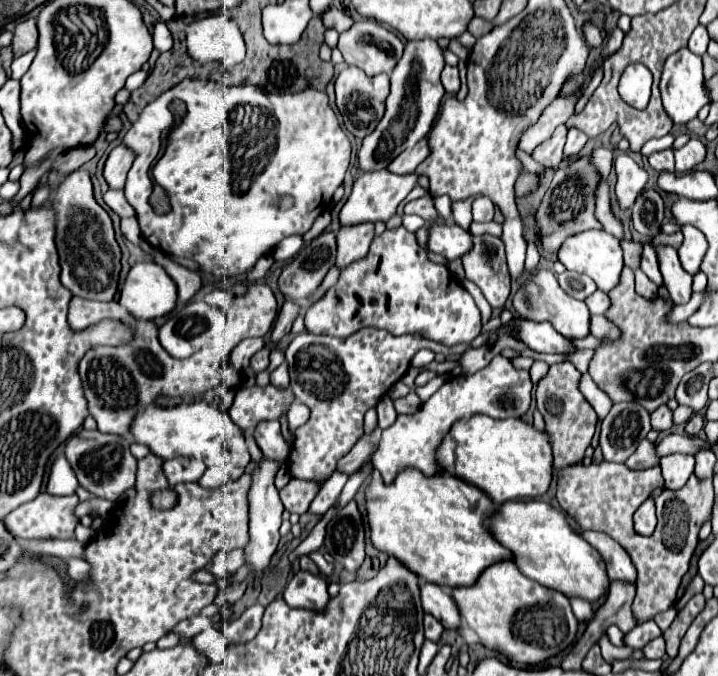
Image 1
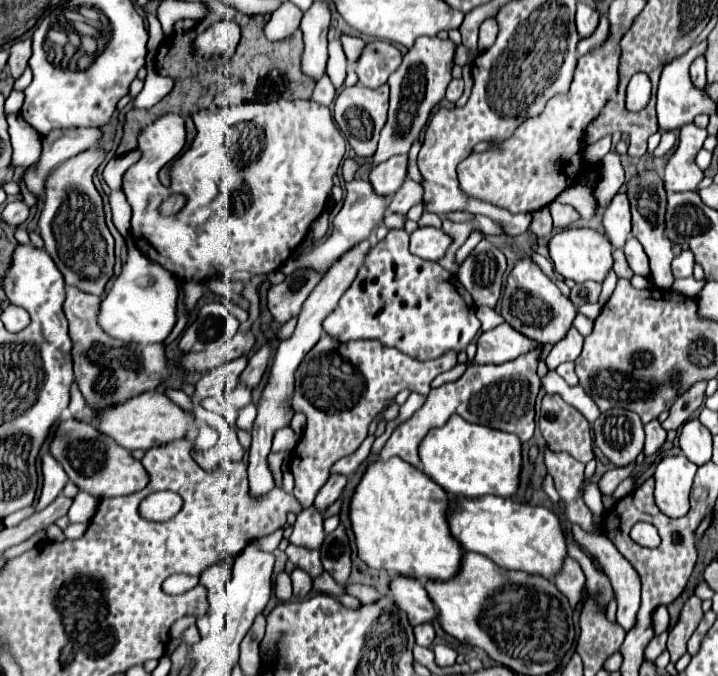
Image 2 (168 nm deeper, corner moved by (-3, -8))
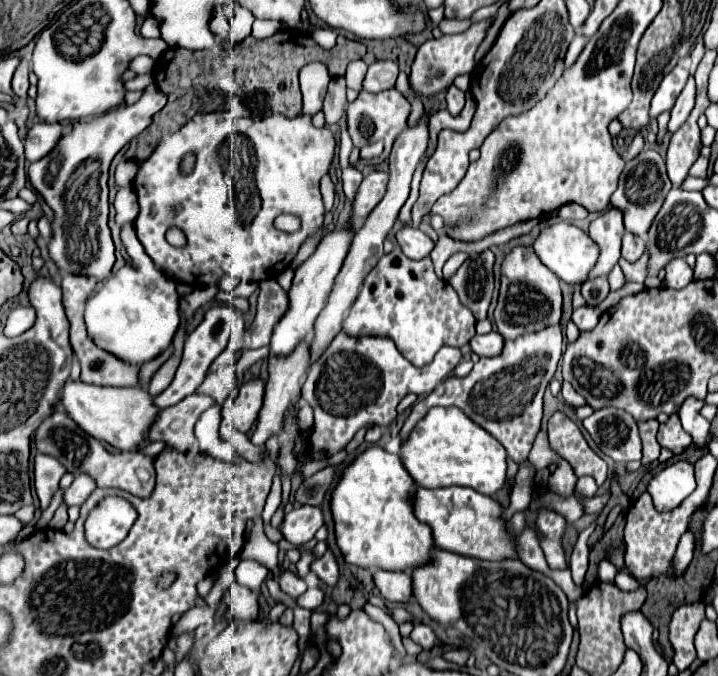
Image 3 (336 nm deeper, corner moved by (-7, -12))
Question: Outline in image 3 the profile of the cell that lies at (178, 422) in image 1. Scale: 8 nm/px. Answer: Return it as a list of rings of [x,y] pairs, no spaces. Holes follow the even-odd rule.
[[[69,380],[61,388],[59,402],[63,404],[67,416],[79,424],[81,430],[85,430],[89,436],[97,440],[105,440],[107,444],[115,446],[117,450],[135,450],[151,420],[155,420],[159,408],[155,408],[151,396],[143,388],[115,388],[115,386],[95,386],[85,384],[81,380]]]

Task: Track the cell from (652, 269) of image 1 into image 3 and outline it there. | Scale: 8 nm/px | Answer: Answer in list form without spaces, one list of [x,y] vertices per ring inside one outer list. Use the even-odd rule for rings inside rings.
[[[625,232],[623,236],[623,248],[621,248],[621,256],[629,262],[635,262],[641,258],[641,254],[645,252],[645,244],[639,236],[631,234],[631,232]]]

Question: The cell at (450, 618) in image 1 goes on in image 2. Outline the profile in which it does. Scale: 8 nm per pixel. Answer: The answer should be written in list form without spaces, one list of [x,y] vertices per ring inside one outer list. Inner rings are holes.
[[[407,576],[393,578],[391,596],[395,604],[399,604],[403,612],[407,612],[413,626],[423,622],[433,622],[439,616],[439,610],[427,596],[427,590],[423,588],[421,580],[411,580]]]

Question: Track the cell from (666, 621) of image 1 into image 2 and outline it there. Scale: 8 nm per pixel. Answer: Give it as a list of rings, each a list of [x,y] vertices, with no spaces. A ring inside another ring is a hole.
[[[659,606],[653,614],[653,626],[655,626],[655,634],[661,634],[669,628],[669,614],[665,606]]]

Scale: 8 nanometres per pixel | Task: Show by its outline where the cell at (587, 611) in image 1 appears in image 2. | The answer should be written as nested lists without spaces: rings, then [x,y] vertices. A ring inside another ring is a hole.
[[[567,558],[567,568],[563,568],[563,572],[559,572],[559,578],[555,578],[555,586],[559,588],[559,592],[563,592],[571,604],[571,608],[577,608],[577,604],[581,602],[581,590],[585,584],[585,574],[579,566],[577,560]]]

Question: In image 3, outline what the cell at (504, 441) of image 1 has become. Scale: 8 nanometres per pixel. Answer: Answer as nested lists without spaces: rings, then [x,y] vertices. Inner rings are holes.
[[[431,408],[401,442],[399,458],[417,486],[469,486],[479,494],[493,496],[505,486],[507,454],[505,448],[487,430],[479,428],[459,408]]]

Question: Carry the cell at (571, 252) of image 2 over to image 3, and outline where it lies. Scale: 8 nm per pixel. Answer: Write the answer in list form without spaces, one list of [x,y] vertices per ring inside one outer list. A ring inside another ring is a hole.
[[[569,222],[545,224],[533,242],[533,250],[537,258],[567,284],[579,284],[579,280],[587,280],[587,272],[595,266],[595,260],[599,258],[597,244],[583,230]]]

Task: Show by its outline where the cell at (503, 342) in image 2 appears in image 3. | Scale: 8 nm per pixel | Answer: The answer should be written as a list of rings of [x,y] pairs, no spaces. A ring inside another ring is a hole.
[[[489,332],[485,336],[477,334],[477,336],[471,338],[469,346],[477,356],[495,356],[503,348],[503,338],[497,332]]]

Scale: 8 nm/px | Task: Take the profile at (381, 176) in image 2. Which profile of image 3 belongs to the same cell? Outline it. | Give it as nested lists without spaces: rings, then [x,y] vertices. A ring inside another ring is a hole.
[[[371,172],[363,178],[355,192],[353,200],[353,216],[367,218],[371,210],[379,204],[383,198],[383,192],[387,188],[387,172]]]

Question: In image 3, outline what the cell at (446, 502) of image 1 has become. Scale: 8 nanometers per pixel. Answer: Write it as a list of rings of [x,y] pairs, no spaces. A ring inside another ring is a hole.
[[[373,444],[361,452],[341,474],[331,492],[331,516],[335,524],[335,542],[349,564],[361,568],[411,570],[427,562],[431,556],[433,536],[427,524],[415,520],[411,512],[411,496],[415,482],[407,476],[397,454]]]

